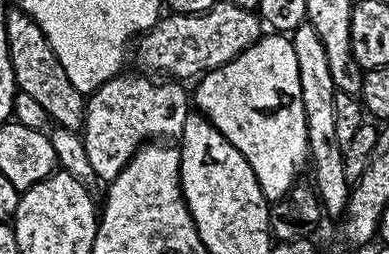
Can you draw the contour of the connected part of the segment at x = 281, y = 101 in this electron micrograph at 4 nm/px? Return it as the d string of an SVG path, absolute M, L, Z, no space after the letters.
M266 33L258 42L251 44L235 60L214 70L206 70L196 79L195 106L205 119L232 144L251 164L255 180L270 203L284 198L298 185L297 173L306 169L309 158L307 144L307 120L303 116L303 96L299 92L299 64L295 60L295 48L284 33Z

